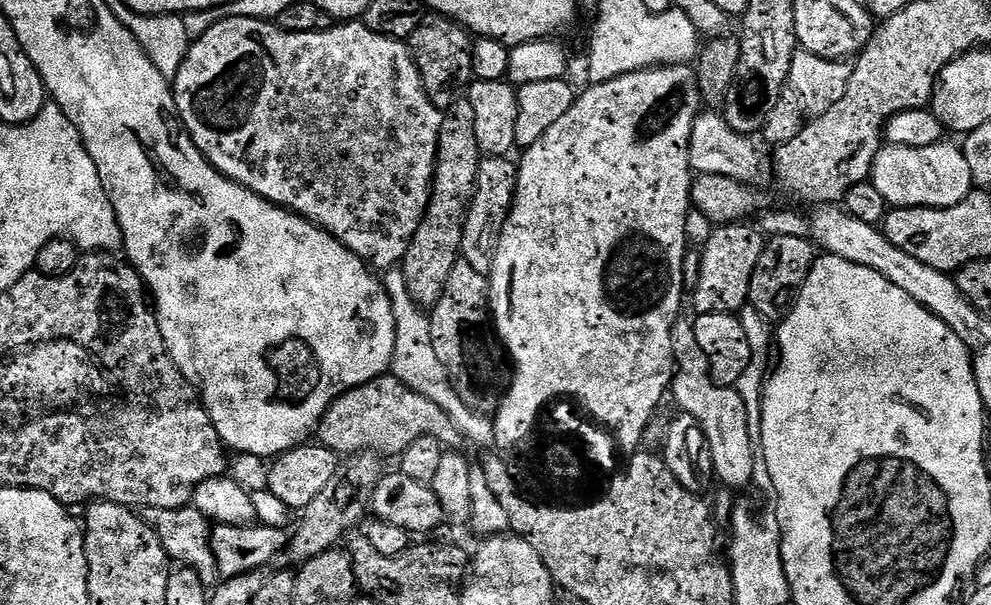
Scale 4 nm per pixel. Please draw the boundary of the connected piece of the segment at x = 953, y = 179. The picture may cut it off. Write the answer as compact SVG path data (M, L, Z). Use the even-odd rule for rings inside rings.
M949 142L934 146L906 148L896 145L881 147L872 164L871 181L891 207L953 208L973 191L970 162L966 162L963 147Z

